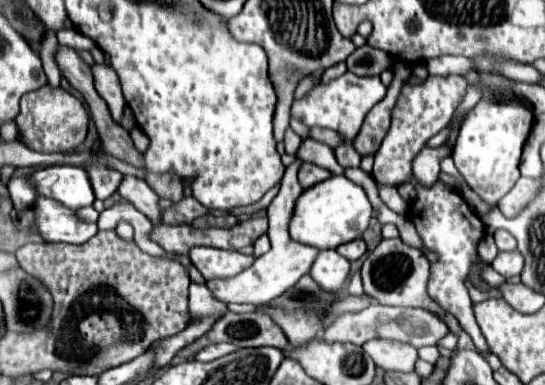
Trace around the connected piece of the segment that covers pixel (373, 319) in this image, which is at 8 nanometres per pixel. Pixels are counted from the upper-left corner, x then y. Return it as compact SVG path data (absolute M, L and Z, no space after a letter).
M374 303L358 313L342 313L336 317L320 335L324 341L352 341L352 343L366 343L370 339L388 339L388 341L400 341L406 345L412 345L416 349L426 345L436 345L444 335L448 335L448 325L434 313L422 307L390 307Z

